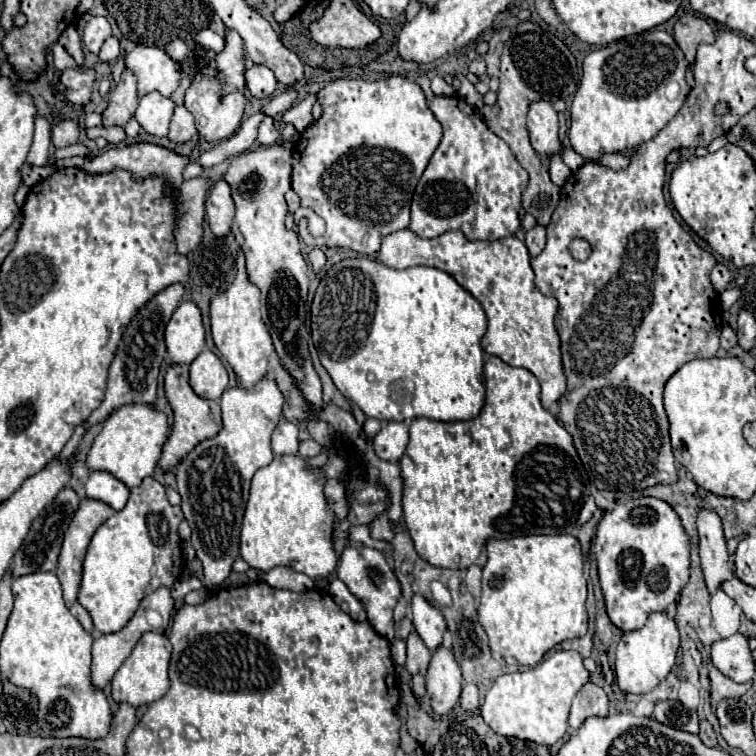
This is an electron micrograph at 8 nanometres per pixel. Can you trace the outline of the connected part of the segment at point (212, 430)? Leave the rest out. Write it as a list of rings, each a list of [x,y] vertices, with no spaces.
[[[171,364],[165,370],[165,396],[169,400],[169,406],[173,410],[173,424],[171,424],[171,434],[163,446],[163,454],[159,460],[159,466],[163,472],[173,470],[183,456],[187,456],[201,440],[213,438],[221,430],[221,408],[219,402],[215,400],[205,400],[199,398],[193,388],[189,386],[189,370],[187,366]]]

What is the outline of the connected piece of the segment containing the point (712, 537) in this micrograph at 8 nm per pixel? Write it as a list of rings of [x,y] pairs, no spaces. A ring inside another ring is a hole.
[[[703,508],[697,518],[697,528],[699,528],[699,558],[705,574],[705,584],[709,588],[709,594],[715,594],[725,580],[733,578],[721,518],[715,512]]]

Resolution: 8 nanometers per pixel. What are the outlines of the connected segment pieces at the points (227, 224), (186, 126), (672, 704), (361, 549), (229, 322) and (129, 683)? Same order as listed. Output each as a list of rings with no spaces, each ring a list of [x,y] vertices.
[[[219,180],[213,184],[209,198],[207,198],[207,222],[215,236],[227,236],[233,224],[235,206],[231,200],[229,186]]]
[[[175,106],[175,114],[169,126],[169,138],[177,144],[183,144],[195,134],[197,134],[197,128],[195,128],[193,114],[185,106]]]
[[[675,700],[657,702],[651,718],[665,726],[673,726],[677,730],[685,730],[691,734],[699,732],[699,718],[693,718],[689,708],[685,708],[681,702],[675,702]]]
[[[345,546],[339,568],[337,568],[337,578],[345,582],[345,586],[355,594],[361,604],[365,606],[369,624],[387,640],[393,640],[393,608],[401,596],[401,586],[397,584],[395,572],[389,566],[387,556],[377,550],[377,548],[367,548],[367,546]]]
[[[245,270],[237,272],[237,282],[231,284],[227,292],[221,292],[211,300],[211,332],[215,346],[231,364],[241,388],[251,388],[269,372],[269,356],[273,354],[273,344],[269,330],[261,320],[259,290],[249,284]]]
[[[145,632],[141,636],[141,640],[137,642],[137,646],[133,648],[131,656],[125,660],[125,664],[121,664],[121,668],[115,672],[115,676],[111,680],[113,700],[119,704],[127,702],[135,708],[139,708],[143,704],[149,706],[153,700],[159,700],[169,690],[169,676],[167,676],[169,660],[171,660],[169,638],[159,632]]]

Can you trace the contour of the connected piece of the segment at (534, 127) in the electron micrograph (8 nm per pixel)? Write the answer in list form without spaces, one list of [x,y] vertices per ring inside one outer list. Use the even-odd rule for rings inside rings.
[[[535,100],[529,104],[527,130],[531,134],[531,146],[541,156],[551,156],[561,148],[559,144],[559,120],[555,108],[547,100]]]

